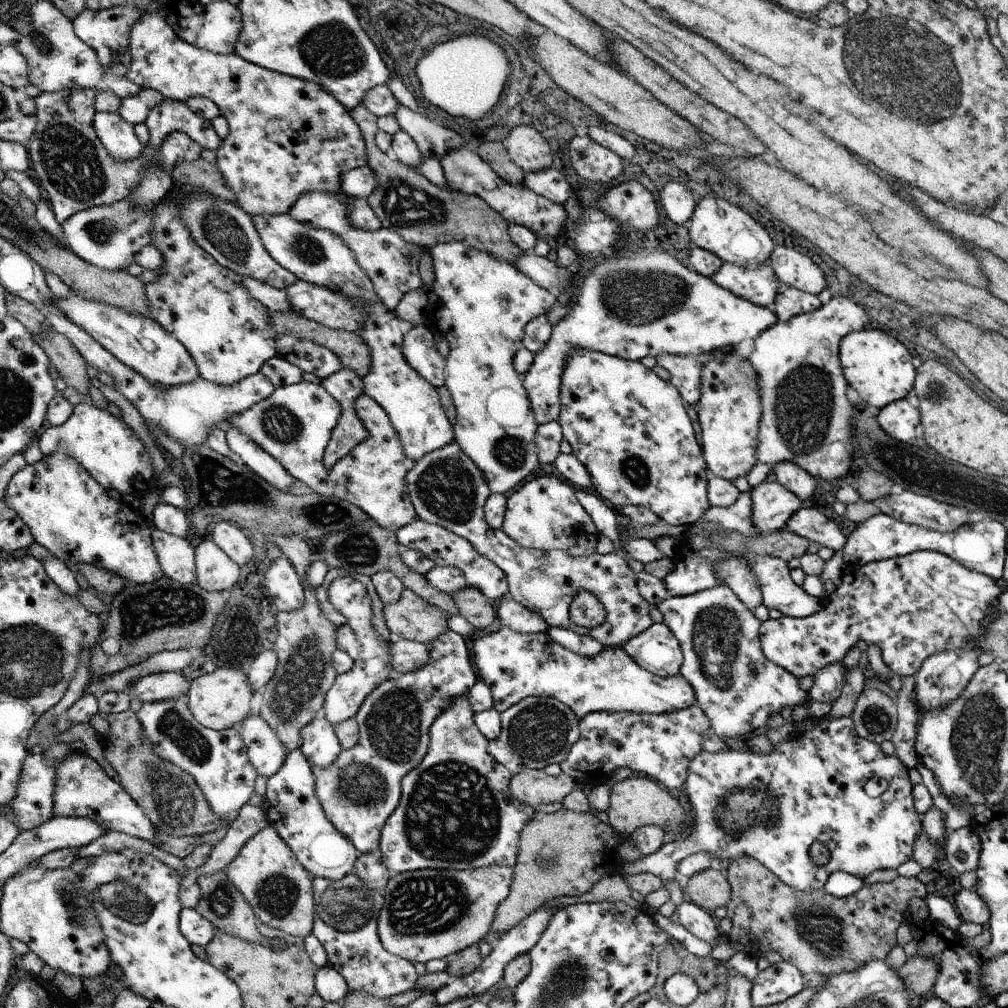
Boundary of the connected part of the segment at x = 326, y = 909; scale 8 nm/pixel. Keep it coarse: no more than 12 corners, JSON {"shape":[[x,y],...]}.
{"shape":[[354,871],[316,877],[311,935],[350,991],[414,989],[386,950],[385,902]]}

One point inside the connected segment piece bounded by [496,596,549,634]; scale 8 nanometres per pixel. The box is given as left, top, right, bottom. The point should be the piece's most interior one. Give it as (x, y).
(512, 614)

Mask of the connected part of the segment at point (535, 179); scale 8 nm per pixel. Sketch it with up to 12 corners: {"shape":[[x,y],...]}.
{"shape":[[551,167],[524,174],[536,194],[562,205],[573,196],[564,174]]}

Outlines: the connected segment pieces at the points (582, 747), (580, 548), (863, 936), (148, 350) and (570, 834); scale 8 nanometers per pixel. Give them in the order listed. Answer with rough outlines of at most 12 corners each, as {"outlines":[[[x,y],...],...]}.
{"outlines":[[[694,703],[592,712],[560,769],[582,788],[618,768],[670,790],[710,728]],[[554,476],[507,498],[501,530],[572,557],[598,532],[576,488]],[[758,860],[725,864],[732,931],[820,987],[886,958],[915,878],[845,898],[789,888]],[[71,293],[55,303],[119,362],[166,386],[196,381],[150,317]],[[540,813],[521,831],[505,932],[625,866],[625,836],[592,813]]]}

